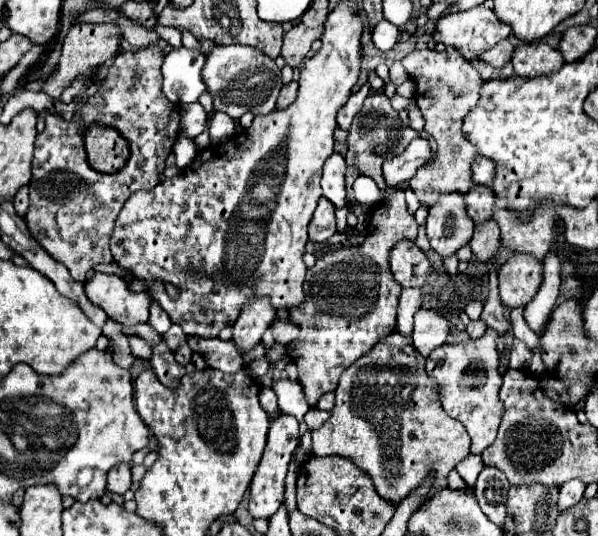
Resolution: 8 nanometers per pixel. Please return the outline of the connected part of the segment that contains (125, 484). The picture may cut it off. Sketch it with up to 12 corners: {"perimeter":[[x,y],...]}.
{"perimeter":[[131,465],[109,471],[107,491],[123,495],[131,487]]}

